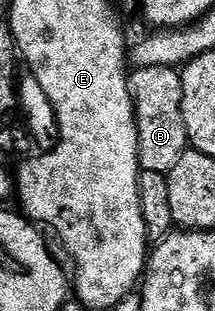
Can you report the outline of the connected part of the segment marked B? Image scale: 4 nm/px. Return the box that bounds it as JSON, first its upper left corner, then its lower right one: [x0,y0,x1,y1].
[128,67,189,175]

